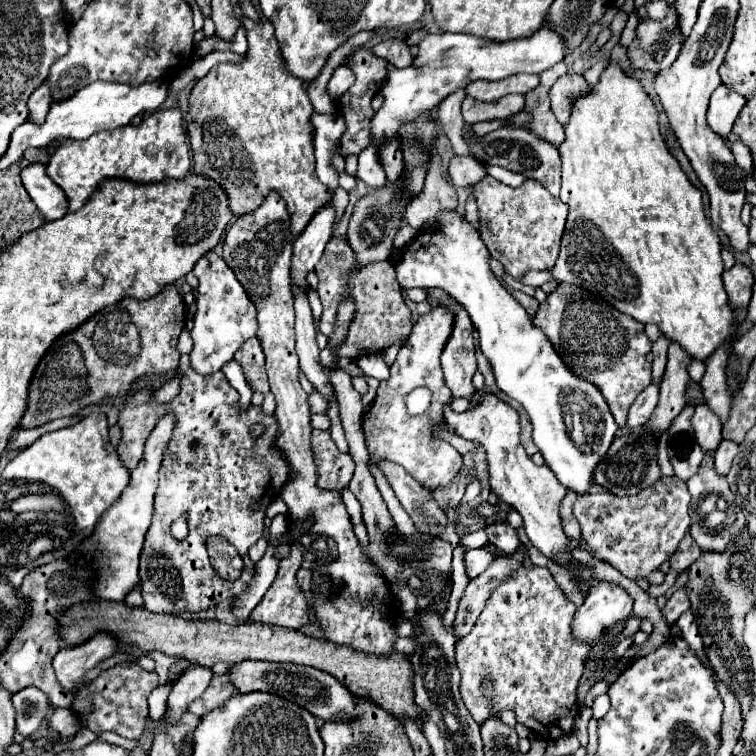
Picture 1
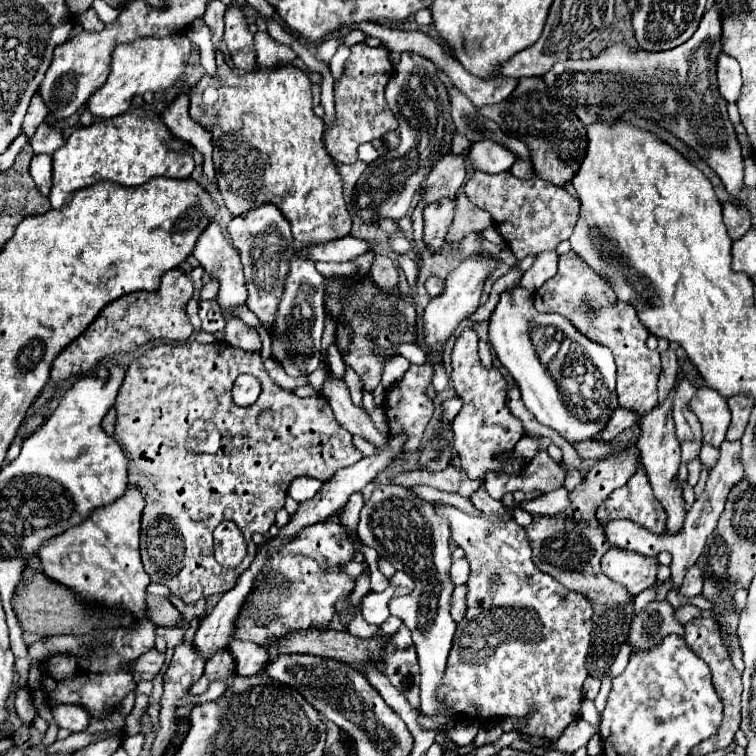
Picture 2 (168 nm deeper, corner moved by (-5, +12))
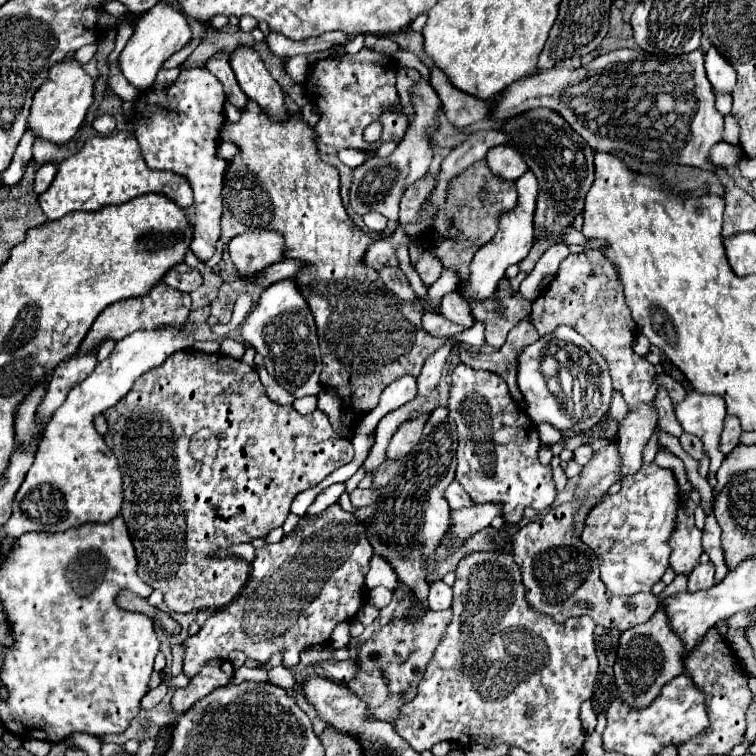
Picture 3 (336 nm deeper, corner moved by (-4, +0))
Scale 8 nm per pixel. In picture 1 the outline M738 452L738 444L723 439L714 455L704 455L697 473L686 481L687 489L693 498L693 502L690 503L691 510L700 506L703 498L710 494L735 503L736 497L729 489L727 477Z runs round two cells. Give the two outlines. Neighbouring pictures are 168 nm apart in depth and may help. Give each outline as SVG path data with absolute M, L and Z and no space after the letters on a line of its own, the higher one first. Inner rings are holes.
M723 439L717 451L714 452L714 466L718 476L728 477L732 462L738 452L738 444Z
M704 455L697 473L686 481L686 485L691 498L693 498L693 502L690 503L691 510L695 506L700 506L703 498L710 494L723 497L729 503L736 501L736 497L729 489L728 479L717 474L717 469L714 466L714 455Z

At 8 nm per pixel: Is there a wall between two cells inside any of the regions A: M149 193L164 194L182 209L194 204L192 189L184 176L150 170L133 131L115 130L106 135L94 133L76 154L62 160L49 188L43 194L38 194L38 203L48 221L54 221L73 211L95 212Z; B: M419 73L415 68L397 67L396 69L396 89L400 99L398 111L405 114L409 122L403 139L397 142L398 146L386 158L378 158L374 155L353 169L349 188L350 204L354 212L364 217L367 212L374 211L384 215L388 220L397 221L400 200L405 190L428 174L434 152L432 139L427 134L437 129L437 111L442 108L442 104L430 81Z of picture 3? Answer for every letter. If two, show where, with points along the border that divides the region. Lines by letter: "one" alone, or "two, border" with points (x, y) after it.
A: one
B: one

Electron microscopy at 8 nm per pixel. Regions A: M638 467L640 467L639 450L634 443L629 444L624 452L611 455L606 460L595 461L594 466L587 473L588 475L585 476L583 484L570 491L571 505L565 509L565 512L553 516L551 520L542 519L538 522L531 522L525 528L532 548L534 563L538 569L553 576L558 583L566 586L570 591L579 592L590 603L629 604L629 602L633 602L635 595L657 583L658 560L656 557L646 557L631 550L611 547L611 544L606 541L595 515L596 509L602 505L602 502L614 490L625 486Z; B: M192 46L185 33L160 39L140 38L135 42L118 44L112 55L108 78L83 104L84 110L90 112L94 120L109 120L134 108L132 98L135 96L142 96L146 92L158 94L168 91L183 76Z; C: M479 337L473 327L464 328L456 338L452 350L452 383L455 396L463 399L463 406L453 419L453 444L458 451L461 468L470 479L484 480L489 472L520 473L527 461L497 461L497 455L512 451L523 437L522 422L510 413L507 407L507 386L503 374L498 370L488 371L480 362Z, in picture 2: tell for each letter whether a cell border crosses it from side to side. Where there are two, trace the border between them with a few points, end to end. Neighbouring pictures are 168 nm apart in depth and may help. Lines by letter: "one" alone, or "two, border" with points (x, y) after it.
A: two, border (610, 546), (600, 558), (600, 569), (633, 596)
B: one
C: one

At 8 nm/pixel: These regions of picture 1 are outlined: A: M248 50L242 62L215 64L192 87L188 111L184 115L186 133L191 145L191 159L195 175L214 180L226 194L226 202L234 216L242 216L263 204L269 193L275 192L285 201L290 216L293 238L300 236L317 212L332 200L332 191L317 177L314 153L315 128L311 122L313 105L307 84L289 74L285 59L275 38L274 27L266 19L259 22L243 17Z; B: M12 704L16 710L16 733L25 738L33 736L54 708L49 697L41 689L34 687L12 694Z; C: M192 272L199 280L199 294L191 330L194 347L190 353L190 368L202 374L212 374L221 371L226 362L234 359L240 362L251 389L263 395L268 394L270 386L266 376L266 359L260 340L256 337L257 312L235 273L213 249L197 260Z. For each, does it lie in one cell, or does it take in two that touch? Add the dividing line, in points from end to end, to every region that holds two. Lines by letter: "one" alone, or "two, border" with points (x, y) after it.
A: one
B: one
C: two, border (255, 336), (252, 335), (236, 351), (233, 355), (234, 358)

